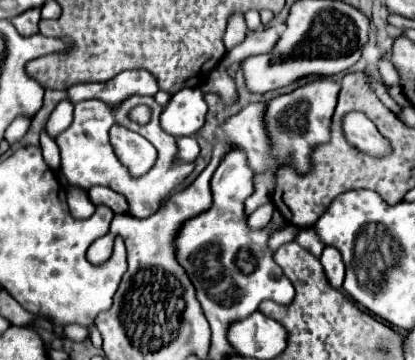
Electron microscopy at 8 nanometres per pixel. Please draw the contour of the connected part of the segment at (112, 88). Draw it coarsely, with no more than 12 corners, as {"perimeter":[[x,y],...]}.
{"perimeter":[[123,71],[107,83],[68,89],[71,103],[101,99],[109,105],[131,95],[155,95],[149,71]]}

